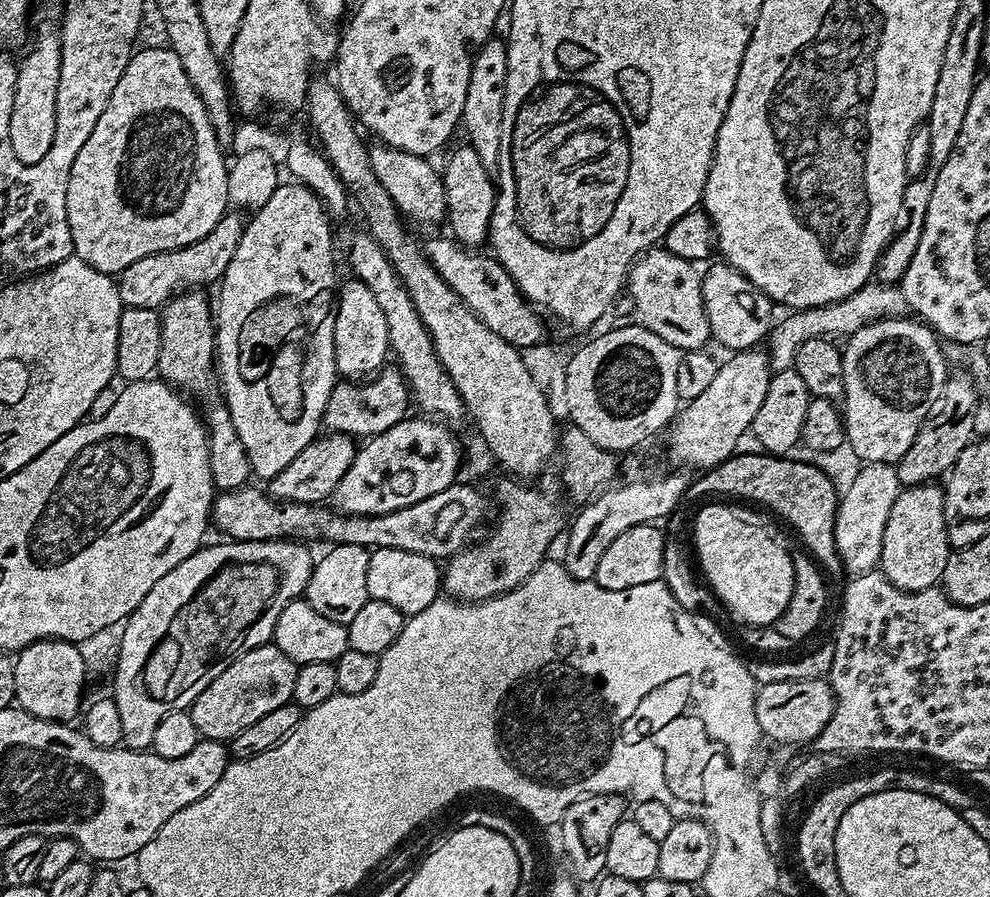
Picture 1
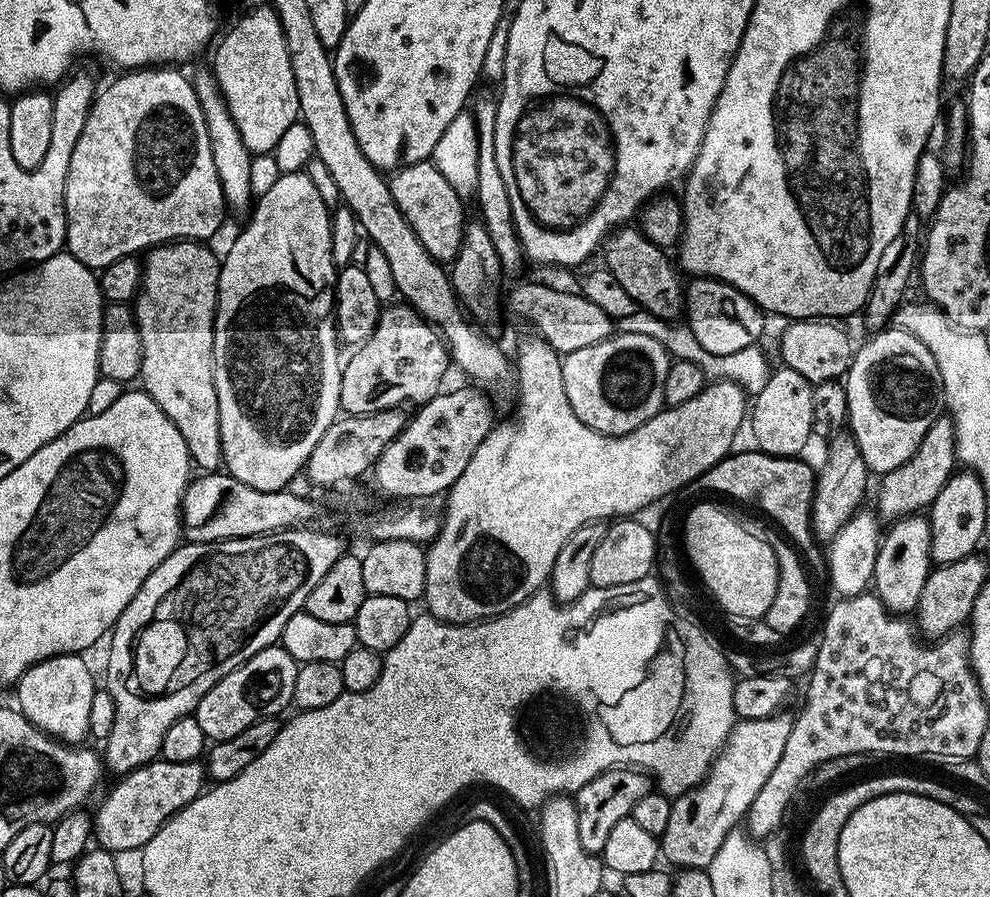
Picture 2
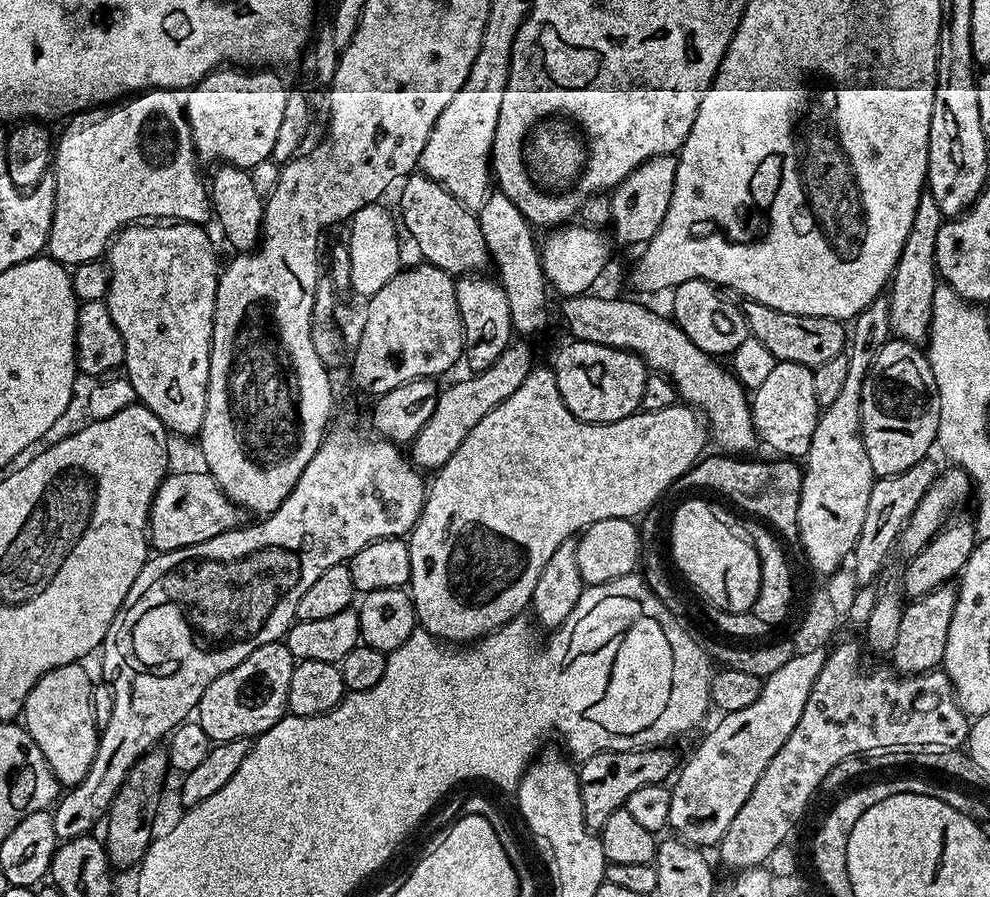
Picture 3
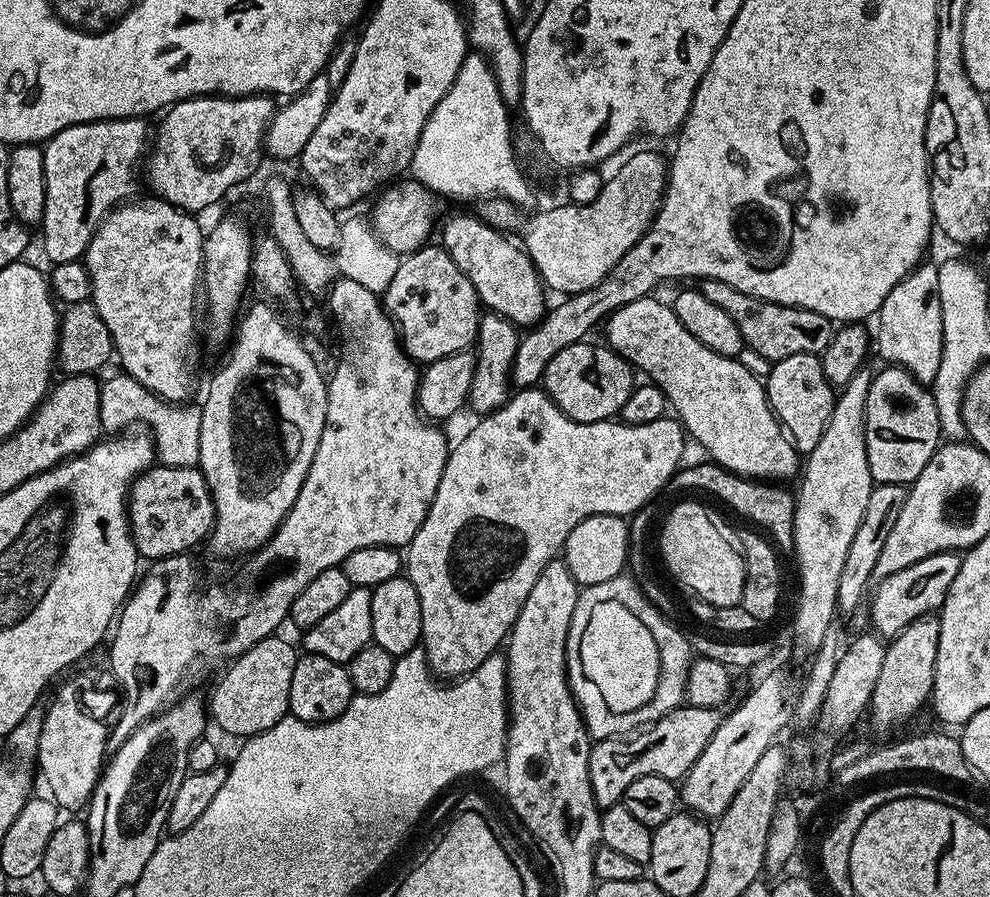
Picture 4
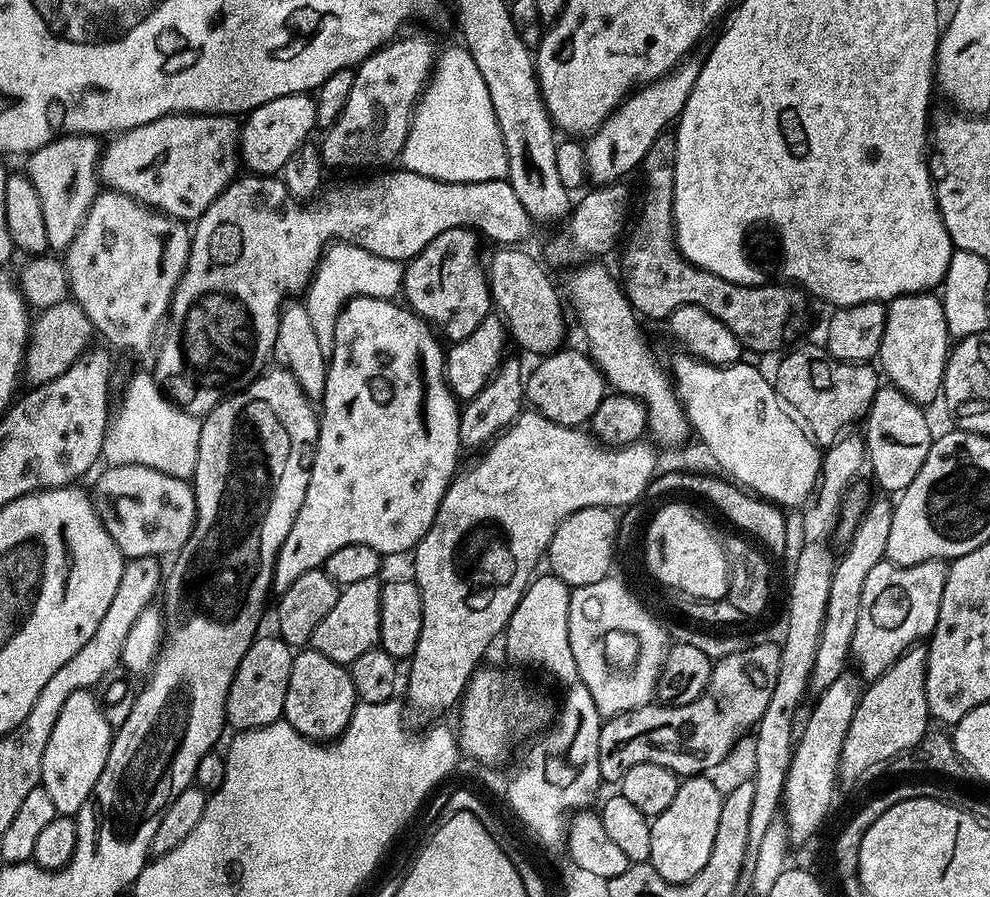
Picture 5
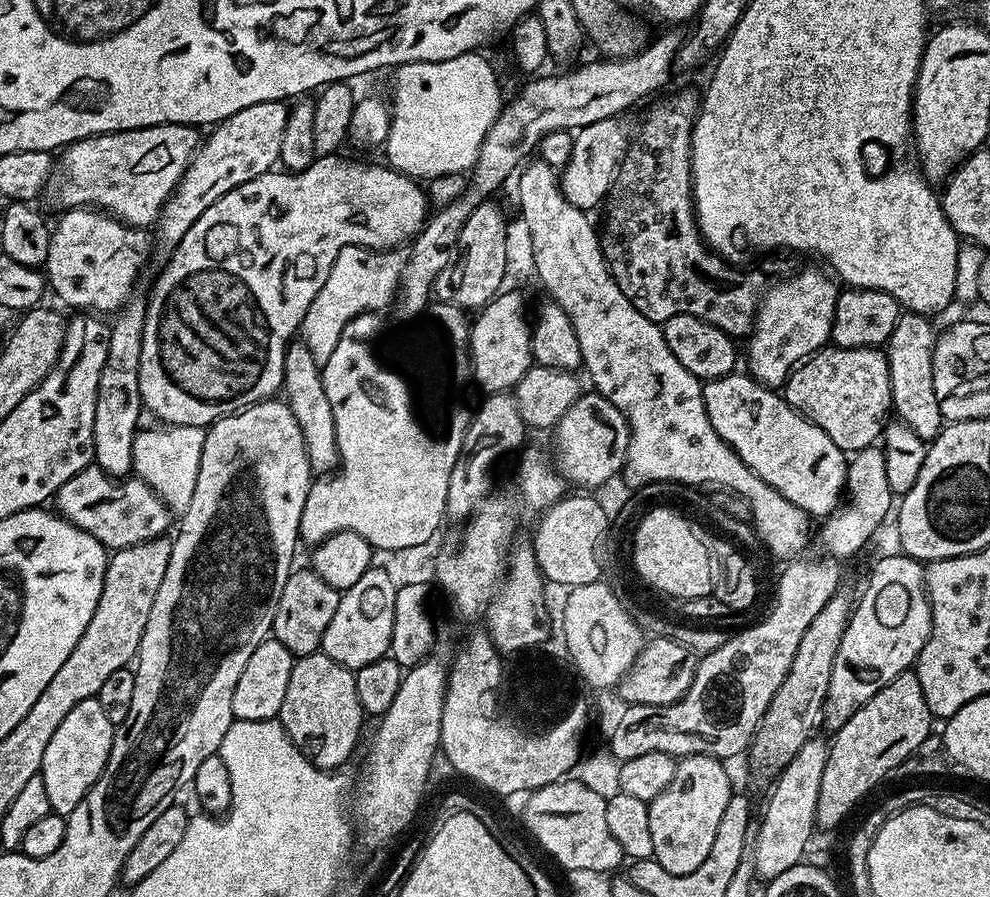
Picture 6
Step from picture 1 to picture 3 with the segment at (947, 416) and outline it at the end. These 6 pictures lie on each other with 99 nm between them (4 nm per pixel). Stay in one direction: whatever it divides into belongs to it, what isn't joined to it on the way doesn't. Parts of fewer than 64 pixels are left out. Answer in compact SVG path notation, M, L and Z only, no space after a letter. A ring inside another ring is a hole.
M932 458L920 460L914 466L910 466L910 470L902 470L902 474L894 474L893 476L879 477L873 483L870 490L870 503L866 506L866 519L862 521L862 534L858 534L858 542L852 549L850 557L850 569L856 576L856 583L865 586L879 574L884 568L884 563L888 560L888 555L894 552L900 539L900 531L906 526L906 522L910 518L910 514L914 514L914 510L918 506L918 502L922 502L922 498L926 498L926 490L930 490L930 486L936 481L938 475L938 467L932 461Z

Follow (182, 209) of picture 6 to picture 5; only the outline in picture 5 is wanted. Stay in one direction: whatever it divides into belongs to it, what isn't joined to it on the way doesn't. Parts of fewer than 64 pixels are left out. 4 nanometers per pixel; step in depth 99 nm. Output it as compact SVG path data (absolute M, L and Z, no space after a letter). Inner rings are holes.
M294 92L282 98L265 100L243 117L240 129L239 159L249 173L276 174L295 151L309 143L312 131L317 131L317 103L311 95Z

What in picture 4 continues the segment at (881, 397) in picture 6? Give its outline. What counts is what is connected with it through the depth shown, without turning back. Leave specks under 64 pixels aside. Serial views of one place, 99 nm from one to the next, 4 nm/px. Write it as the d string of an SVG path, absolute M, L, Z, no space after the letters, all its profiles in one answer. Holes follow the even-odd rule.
M790 354L790 358L777 360L769 368L772 369L768 372L768 380L766 376L766 391L772 413L786 429L792 443L796 445L797 453L810 453L814 450L814 446L818 446L818 438L822 438L822 430L826 430L828 419L836 405L837 389L828 383L820 368L820 356L814 354Z

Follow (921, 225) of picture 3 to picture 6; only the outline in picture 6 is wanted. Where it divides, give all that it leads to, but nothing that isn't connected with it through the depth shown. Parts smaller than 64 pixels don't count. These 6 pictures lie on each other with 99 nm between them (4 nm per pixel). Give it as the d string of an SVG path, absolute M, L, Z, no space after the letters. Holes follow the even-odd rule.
M905 311L894 326L892 336L886 345L886 355L890 366L890 390L892 408L903 423L908 424L925 442L936 439L944 415L938 410L938 394L934 394L934 346L937 329L932 329L933 321L916 312Z

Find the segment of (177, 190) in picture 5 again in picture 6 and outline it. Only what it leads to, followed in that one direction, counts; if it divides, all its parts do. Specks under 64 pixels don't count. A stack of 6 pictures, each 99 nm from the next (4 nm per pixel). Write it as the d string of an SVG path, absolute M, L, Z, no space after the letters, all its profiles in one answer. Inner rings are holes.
M151 124L145 128L104 132L85 140L73 140L59 153L54 164L52 176L54 184L56 180L56 200L64 210L91 206L134 228L147 229L160 219L165 202L172 197L173 190L188 169L188 163L196 155L196 149L202 143L202 136L196 132L199 131L187 124Z

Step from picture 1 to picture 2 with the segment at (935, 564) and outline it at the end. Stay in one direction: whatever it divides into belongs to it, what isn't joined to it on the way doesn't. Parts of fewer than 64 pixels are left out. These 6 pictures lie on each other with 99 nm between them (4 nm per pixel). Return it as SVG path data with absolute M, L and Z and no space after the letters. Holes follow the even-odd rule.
M920 514L891 521L887 528L877 550L871 587L875 596L887 606L889 612L912 614L918 606L918 598L922 598L922 586L926 586L926 578L934 567L932 531L927 519Z

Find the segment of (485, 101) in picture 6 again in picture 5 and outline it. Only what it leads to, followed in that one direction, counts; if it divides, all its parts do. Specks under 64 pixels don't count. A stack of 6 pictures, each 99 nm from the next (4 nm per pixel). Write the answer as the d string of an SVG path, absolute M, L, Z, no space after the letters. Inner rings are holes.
M440 62L433 67L428 86L412 113L412 129L400 152L403 171L442 182L486 182L507 177L506 146L502 142L502 130L498 130L498 118L494 118L490 90L486 90L478 66L463 63Z

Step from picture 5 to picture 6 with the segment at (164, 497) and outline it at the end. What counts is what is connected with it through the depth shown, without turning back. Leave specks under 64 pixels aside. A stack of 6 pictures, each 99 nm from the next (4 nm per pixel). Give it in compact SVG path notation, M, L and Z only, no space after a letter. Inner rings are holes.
M95 466L78 470L70 482L62 482L54 497L54 508L65 520L78 526L78 530L86 530L86 534L98 538L109 550L153 540L169 531L170 510L145 480L107 476Z

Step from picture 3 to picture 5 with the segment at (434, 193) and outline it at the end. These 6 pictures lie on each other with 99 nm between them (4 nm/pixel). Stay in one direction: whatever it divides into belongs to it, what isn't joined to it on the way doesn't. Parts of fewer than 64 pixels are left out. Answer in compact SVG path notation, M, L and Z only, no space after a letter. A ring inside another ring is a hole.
M500 246L495 249L492 261L487 261L488 289L492 292L495 311L506 325L507 335L521 348L521 353L529 352L535 358L543 358L557 351L565 343L564 340L564 308L560 305L560 296L556 293L556 284L548 277L548 272L520 246Z

